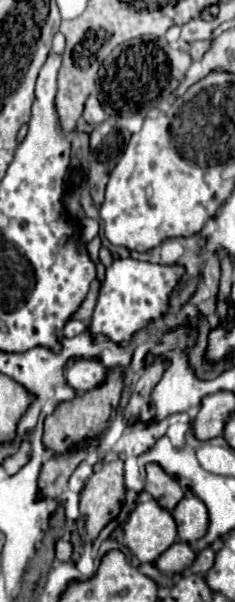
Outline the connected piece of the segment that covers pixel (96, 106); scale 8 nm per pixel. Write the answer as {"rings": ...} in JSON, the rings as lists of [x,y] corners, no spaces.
{"rings":[[[94,95],[88,97],[88,101],[86,101],[86,105],[84,105],[82,117],[84,117],[88,123],[92,123],[92,125],[100,125],[100,123],[106,119],[104,109],[102,109],[100,101],[98,101]]]}

